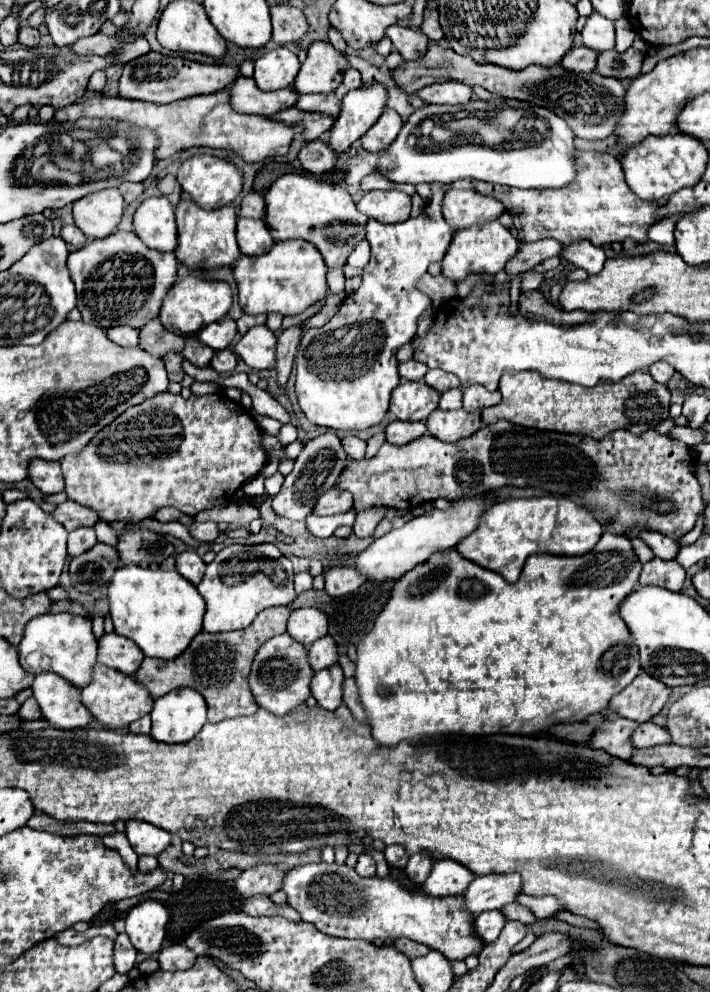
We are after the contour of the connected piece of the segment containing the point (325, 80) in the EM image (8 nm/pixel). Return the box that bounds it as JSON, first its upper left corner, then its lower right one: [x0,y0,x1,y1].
[293,42,345,94]

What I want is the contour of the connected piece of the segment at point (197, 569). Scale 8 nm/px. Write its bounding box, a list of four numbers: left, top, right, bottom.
[175,550,207,584]

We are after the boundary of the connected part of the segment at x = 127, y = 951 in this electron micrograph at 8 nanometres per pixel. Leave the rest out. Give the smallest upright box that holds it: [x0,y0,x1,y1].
[115,934,137,974]

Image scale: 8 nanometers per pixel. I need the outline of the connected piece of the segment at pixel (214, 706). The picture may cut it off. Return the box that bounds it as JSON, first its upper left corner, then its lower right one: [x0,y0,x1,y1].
[135,606,291,722]

